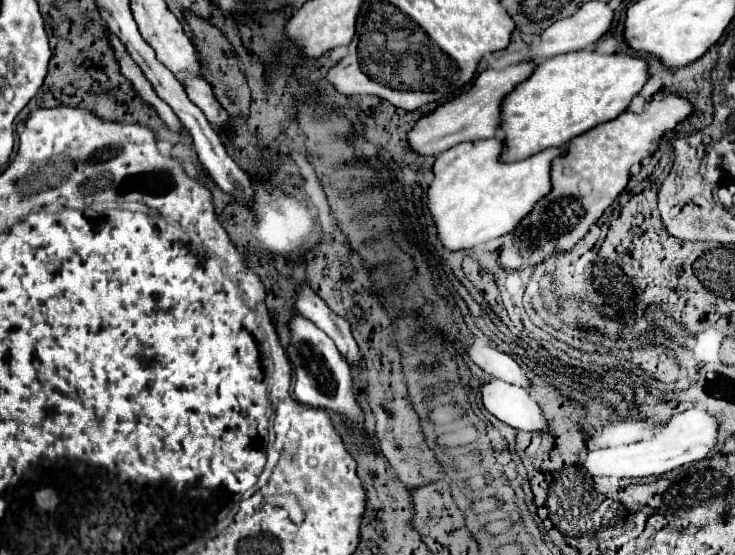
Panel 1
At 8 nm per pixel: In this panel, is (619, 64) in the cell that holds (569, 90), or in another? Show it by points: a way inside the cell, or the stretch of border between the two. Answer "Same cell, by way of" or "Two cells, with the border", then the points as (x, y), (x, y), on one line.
Same cell, by way of (590, 80)

